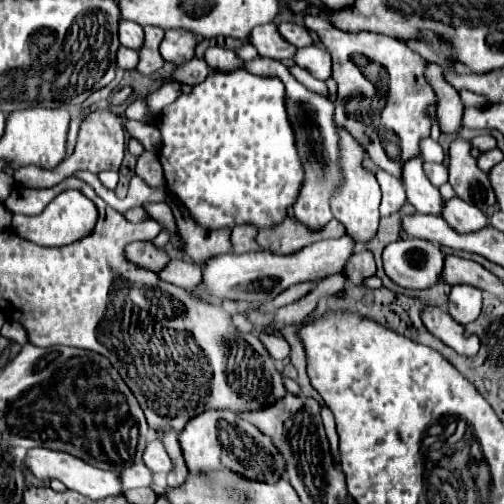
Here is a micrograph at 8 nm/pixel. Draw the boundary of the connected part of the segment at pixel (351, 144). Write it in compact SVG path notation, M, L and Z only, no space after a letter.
M337 127L337 135L339 135L337 165L339 165L339 173L341 173L341 183L333 191L331 211L333 211L333 217L345 225L347 235L351 235L357 243L367 243L377 233L377 225L379 225L379 201L381 201L379 183L377 183L375 175L363 167L365 149L361 149L361 145L357 145L353 135L349 135L345 131L345 127Z

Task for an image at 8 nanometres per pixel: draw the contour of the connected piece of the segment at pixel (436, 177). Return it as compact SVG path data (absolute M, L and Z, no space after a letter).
M425 163L423 169L425 169L429 181L431 181L435 187L447 183L447 167L445 167L445 165L441 165L441 163Z

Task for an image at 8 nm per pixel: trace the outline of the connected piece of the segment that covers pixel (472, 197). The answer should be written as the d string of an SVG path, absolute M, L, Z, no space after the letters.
M455 139L449 145L449 183L457 197L477 205L481 211L489 211L495 205L489 175L477 167L477 159L471 155L471 143L465 139Z

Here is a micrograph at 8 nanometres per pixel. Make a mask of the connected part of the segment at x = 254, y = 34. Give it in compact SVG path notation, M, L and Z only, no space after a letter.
M265 23L253 29L249 35L249 41L257 47L259 55L273 57L277 61L291 61L297 53L297 47L289 45L289 41L285 41L281 33L277 33L275 23Z

